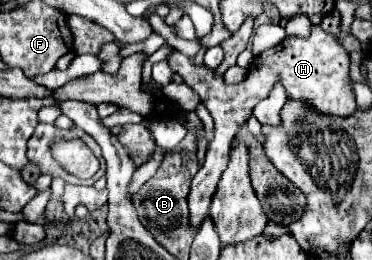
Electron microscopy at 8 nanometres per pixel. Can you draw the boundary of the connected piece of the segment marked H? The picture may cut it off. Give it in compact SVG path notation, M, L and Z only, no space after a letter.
M314 26L314 32L308 38L298 38L298 36L286 36L278 46L262 52L260 56L254 58L252 68L248 70L248 76L240 84L226 86L222 76L214 76L212 70L206 66L194 66L190 58L182 56L180 52L172 52L168 56L170 66L184 78L186 84L190 84L202 98L202 104L208 108L208 112L214 118L214 138L208 144L208 152L204 158L202 168L196 172L190 184L190 194L188 194L188 208L190 208L190 228L198 228L202 222L202 216L206 216L208 206L210 206L210 196L214 194L214 188L220 180L220 174L226 168L228 152L230 152L230 140L238 134L238 128L248 120L252 114L254 106L268 96L272 84L280 80L286 88L288 98L292 100L306 100L314 108L326 114L338 114L338 116L348 116L350 112L356 110L356 100L354 94L348 86L350 76L350 54L344 50L340 40L334 34L324 32L320 26Z

